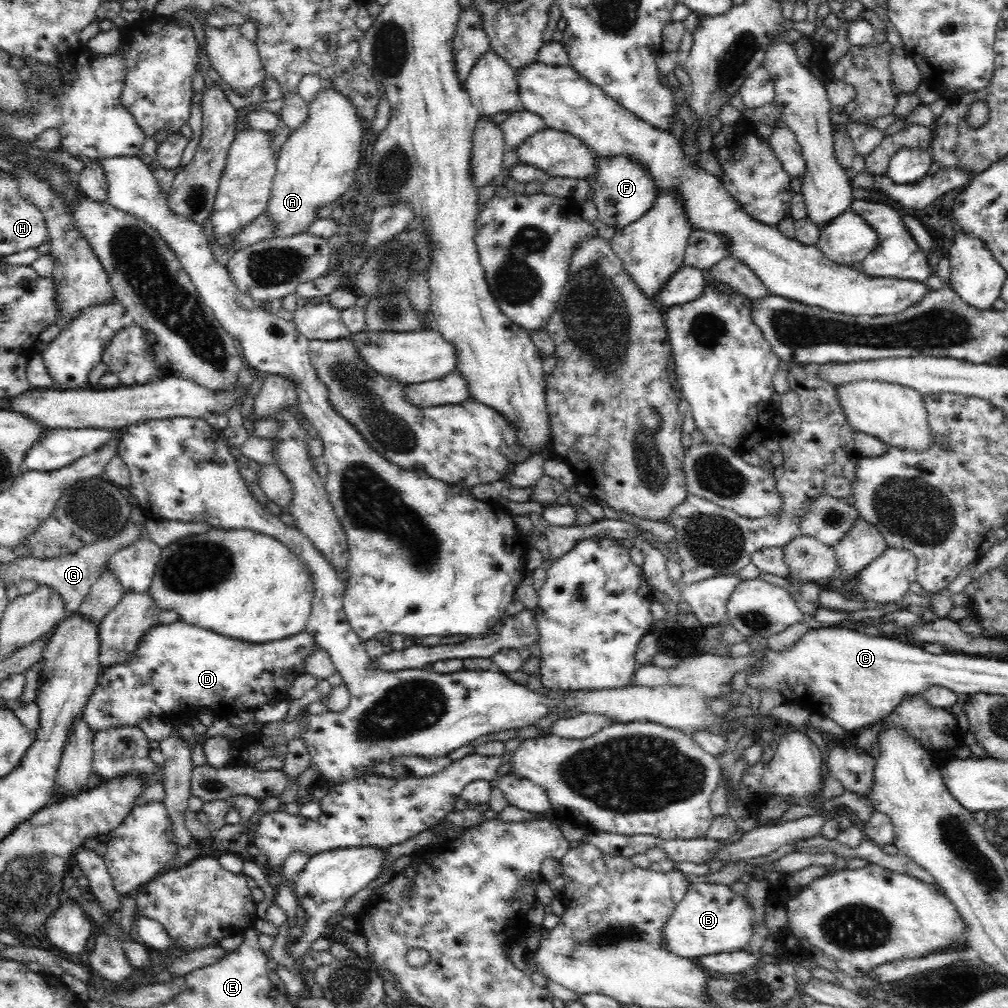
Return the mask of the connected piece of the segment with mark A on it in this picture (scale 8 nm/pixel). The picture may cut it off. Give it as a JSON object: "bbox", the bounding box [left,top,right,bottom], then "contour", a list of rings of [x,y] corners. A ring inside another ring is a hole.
{"bbox":[264,81,366,238],"contour":[[[321,81],[322,87],[316,93],[311,101],[308,101],[308,119],[294,131],[291,131],[288,135],[288,139],[285,140],[282,147],[279,150],[277,156],[277,169],[274,175],[273,187],[272,187],[272,198],[269,200],[268,208],[265,210],[264,214],[268,214],[269,218],[273,221],[274,234],[273,238],[286,238],[287,236],[299,235],[300,233],[306,232],[308,224],[314,223],[318,218],[319,208],[326,207],[328,204],[334,202],[338,199],[344,192],[346,192],[350,186],[353,184],[353,178],[356,174],[360,173],[356,166],[358,166],[358,158],[360,158],[360,144],[362,144],[363,134],[366,131],[364,125],[360,121],[360,117],[357,116],[357,111],[352,106],[352,103],[337,91],[334,87],[329,86],[328,82]]]}

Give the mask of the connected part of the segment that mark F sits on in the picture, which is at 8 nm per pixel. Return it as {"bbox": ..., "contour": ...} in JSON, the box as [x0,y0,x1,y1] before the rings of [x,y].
{"bbox":[582,153,657,227],"contour":[[[594,153],[594,177],[582,178],[588,181],[587,200],[592,200],[597,208],[596,223],[614,227],[627,227],[640,218],[655,202],[657,188],[653,176],[640,163],[628,156],[597,156]]]}

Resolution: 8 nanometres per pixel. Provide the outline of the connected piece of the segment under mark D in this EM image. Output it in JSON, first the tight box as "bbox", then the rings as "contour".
{"bbox":[82,619,315,735],"contour":[[[180,619],[169,624],[159,622],[139,640],[134,658],[110,666],[101,673],[94,692],[85,704],[82,719],[90,727],[92,735],[95,735],[101,729],[122,728],[125,725],[138,727],[142,720],[153,716],[165,718],[176,714],[181,717],[178,710],[182,710],[182,704],[196,712],[209,709],[212,713],[222,711],[230,715],[255,710],[275,701],[286,701],[292,682],[304,674],[304,660],[312,652],[314,644],[315,637],[306,632],[282,640],[252,644],[230,640]]]}

